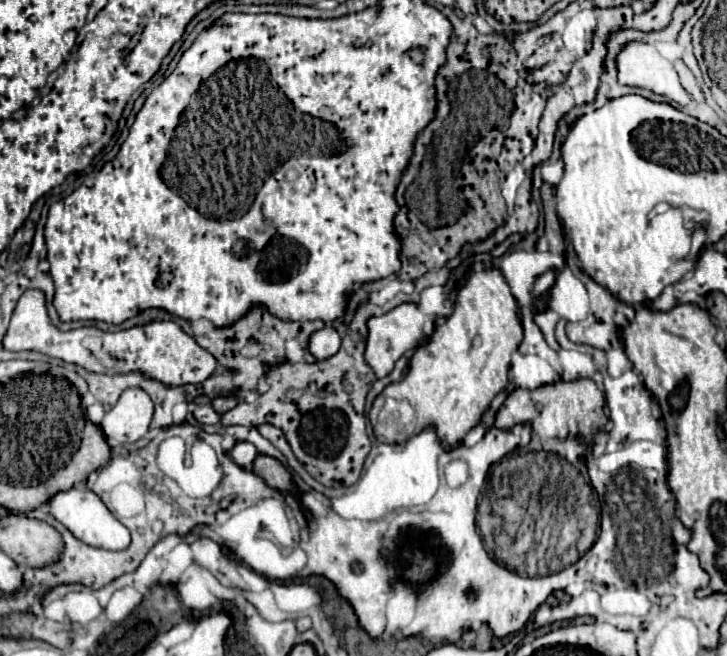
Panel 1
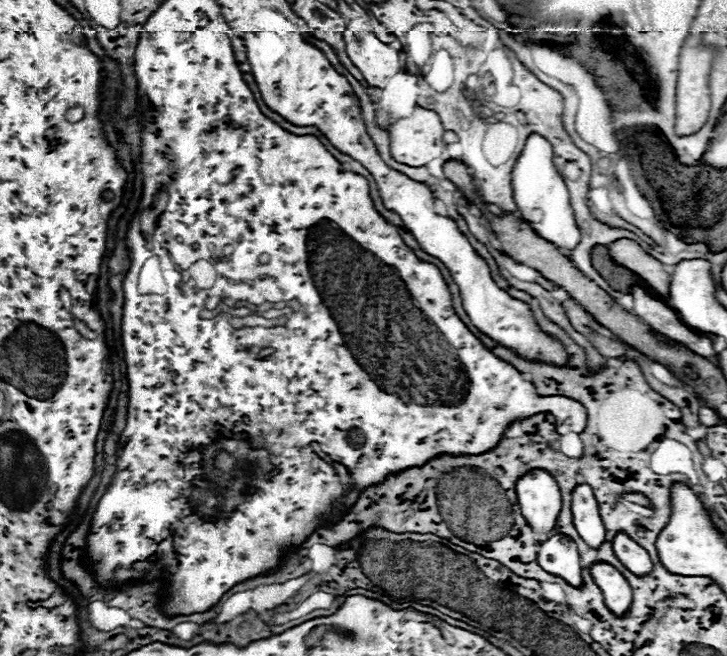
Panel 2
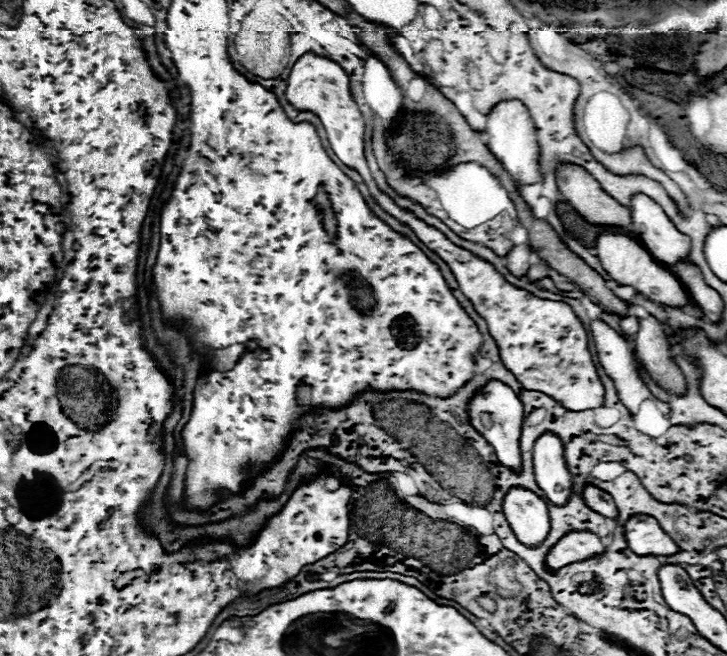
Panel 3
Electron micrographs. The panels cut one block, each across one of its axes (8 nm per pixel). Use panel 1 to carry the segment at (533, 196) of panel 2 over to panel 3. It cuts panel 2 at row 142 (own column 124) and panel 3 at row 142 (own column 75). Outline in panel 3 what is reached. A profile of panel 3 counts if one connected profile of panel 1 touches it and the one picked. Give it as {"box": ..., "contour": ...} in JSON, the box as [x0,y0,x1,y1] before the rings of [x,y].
{"box":[486,100,542,184],"contour":[[[500,100],[488,112],[486,140],[492,154],[502,162],[502,166],[518,184],[536,184],[542,180],[542,174],[538,172],[538,144],[534,136],[534,122],[520,100]]]}

